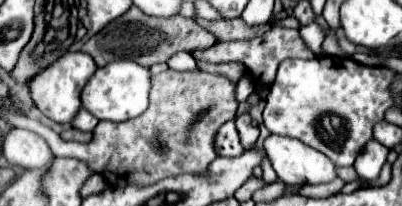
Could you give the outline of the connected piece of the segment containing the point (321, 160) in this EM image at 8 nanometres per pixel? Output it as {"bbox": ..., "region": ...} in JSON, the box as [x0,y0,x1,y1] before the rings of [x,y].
{"bbox":[264,136,336,184],"region":[[[268,136],[264,142],[268,160],[284,184],[326,184],[336,178],[336,166],[322,152],[288,136]]]}

